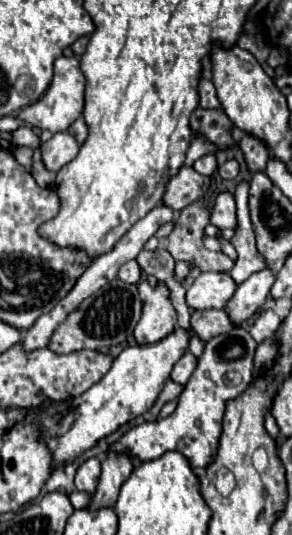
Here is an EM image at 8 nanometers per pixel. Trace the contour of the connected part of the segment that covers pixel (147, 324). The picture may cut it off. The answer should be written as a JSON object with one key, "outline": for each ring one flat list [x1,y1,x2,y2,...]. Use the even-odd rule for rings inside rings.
{"outline":[[148,281,138,283,142,297,142,319,134,329,138,345,152,345,168,337,176,329,176,313,170,303,170,291,160,281,158,287,150,287]]}

